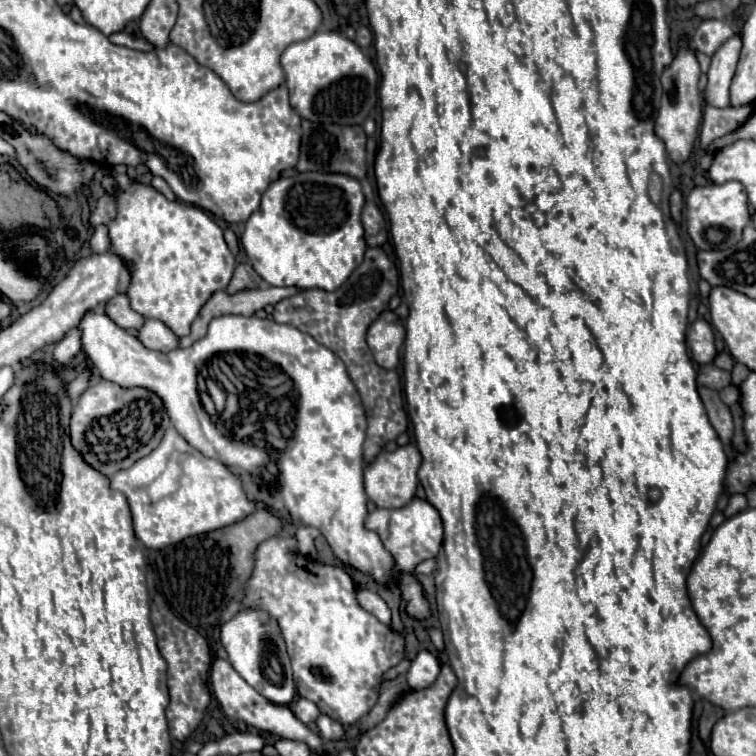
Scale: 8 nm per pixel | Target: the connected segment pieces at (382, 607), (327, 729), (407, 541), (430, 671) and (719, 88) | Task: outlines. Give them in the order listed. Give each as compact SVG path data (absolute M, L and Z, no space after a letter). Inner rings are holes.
M357 588L355 596L357 596L357 602L359 602L361 608L375 614L383 624L391 624L391 610L389 610L389 606L385 604L385 600L379 594L375 594L371 590L359 590Z
M319 716L317 726L319 726L319 734L323 740L341 740L345 736L343 724L339 724L337 720L333 720L329 716Z
M413 498L413 502L409 502L407 506L397 508L397 510L377 508L375 512L369 514L367 528L375 530L379 534L385 550L389 550L393 554L397 568L403 572L409 572L409 574L413 574L413 570L419 562L423 562L427 558L435 558L441 548L441 542L443 542L441 516L427 500L419 500L419 498Z
M421 650L417 654L417 658L411 662L411 668L407 672L407 684L413 690L423 690L435 682L437 674L439 674L437 658L433 654L429 654L427 650Z
M735 34L719 46L711 58L711 68L707 72L709 84L705 88L705 102L717 108L729 106L729 86L735 74L735 66L741 54L741 36Z

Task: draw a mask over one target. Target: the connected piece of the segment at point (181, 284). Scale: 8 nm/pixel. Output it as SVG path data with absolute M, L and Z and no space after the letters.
M127 174L117 176L117 188L117 218L109 222L109 236L113 240L111 250L131 268L131 286L127 290L131 306L145 318L161 320L179 338L183 338L189 334L193 320L211 294L227 288L235 270L235 258L223 240L221 228L201 208L179 200L169 202L155 188L129 180Z

